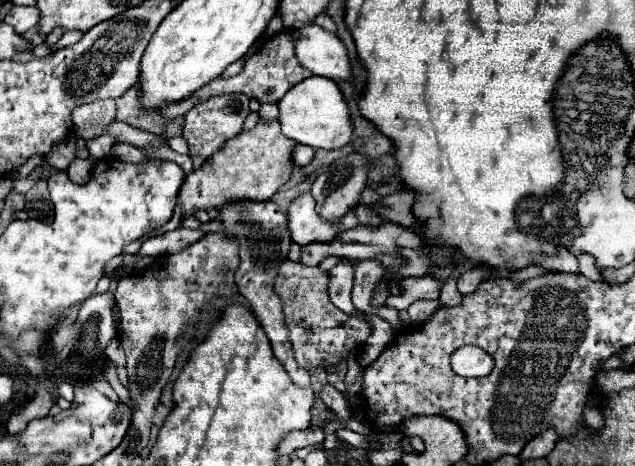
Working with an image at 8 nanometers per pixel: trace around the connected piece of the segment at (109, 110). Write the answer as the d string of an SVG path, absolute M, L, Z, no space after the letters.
M93 101L73 111L73 129L85 141L101 137L115 121L115 101Z

